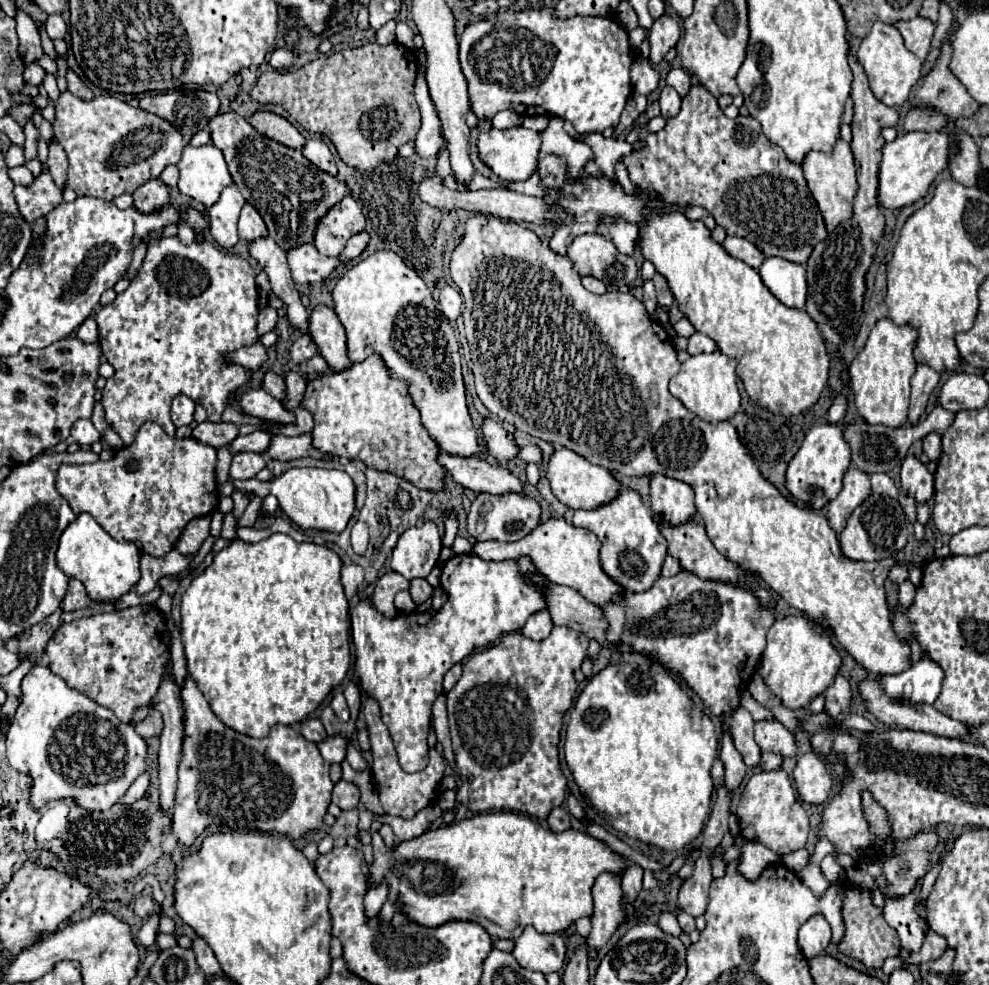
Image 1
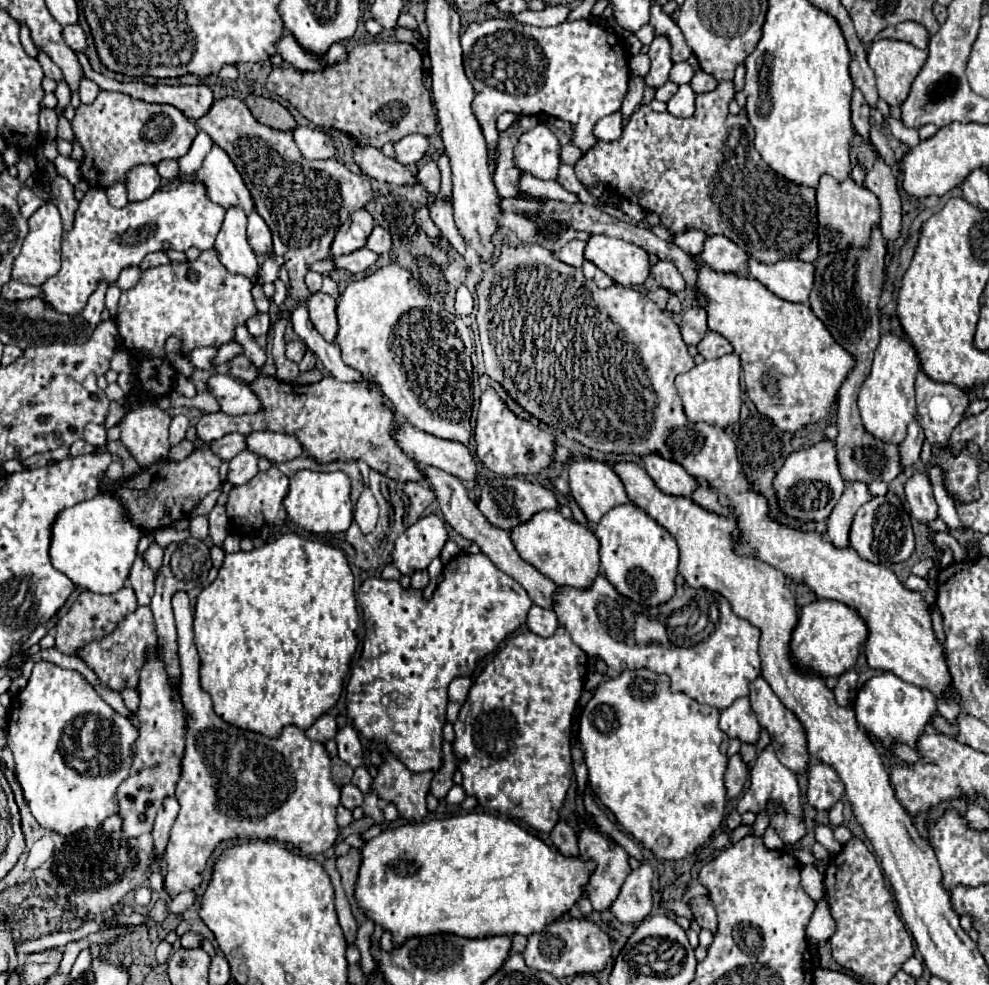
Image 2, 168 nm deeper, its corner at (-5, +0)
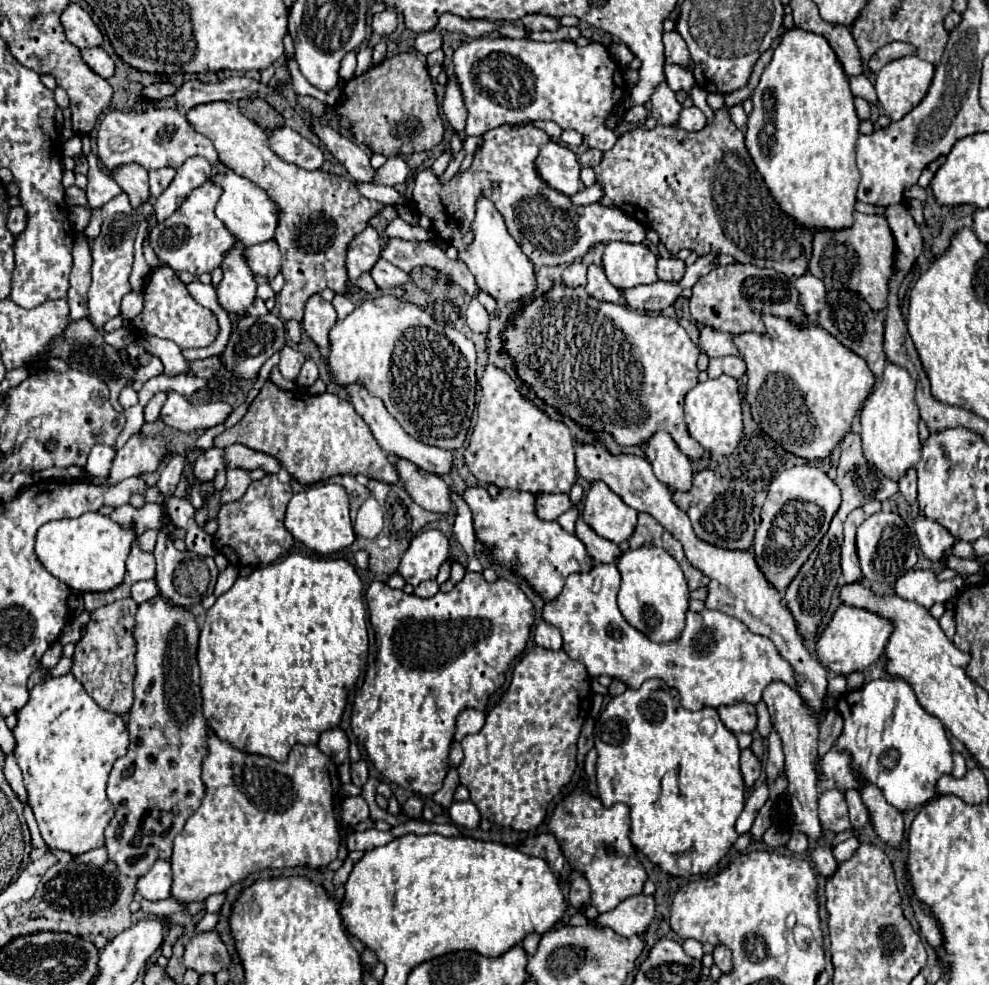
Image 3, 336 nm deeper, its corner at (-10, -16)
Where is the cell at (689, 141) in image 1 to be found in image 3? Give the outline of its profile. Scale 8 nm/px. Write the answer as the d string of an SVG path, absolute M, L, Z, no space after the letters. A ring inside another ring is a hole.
M766 50L756 62L748 84L736 92L724 94L724 106L714 112L712 124L698 132L686 132L678 126L662 126L658 124L652 130L638 126L626 134L622 134L614 148L604 152L602 162L594 166L596 182L602 186L600 206L620 208L630 218L638 220L644 228L652 228L658 232L660 242L666 246L670 254L680 252L682 248L694 250L698 256L720 252L730 254L742 264L754 264L760 268L774 268L782 272L790 282L804 276L808 272L808 264L812 258L812 238L814 230L798 224L792 216L780 210L778 202L772 198L768 186L764 184L758 168L754 166L746 146L744 132L738 130L730 118L730 106L742 104L748 100L758 84L762 68L768 64L772 50Z

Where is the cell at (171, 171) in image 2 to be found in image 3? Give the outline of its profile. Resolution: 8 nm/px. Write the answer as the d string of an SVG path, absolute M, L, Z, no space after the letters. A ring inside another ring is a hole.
M160 168L150 172L150 194L158 198L170 186L170 182L174 180L174 174L176 174L174 168Z

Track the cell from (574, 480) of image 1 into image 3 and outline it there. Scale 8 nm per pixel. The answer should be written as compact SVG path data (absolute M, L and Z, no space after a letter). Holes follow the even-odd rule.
M592 482L586 494L582 518L602 538L614 544L622 544L632 536L636 528L638 512L626 506L622 498L610 492L606 484Z

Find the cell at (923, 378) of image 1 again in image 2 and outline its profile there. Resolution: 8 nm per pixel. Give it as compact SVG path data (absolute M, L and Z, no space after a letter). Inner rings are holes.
M917 420L911 422L907 438L899 446L899 456L901 456L901 468L903 470L909 470L919 460L923 440L925 440L925 434L923 434L923 428L919 426L919 422Z

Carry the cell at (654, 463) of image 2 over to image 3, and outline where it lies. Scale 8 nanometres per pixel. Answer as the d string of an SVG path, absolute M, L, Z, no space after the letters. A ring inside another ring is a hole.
M656 432L650 438L650 444L644 444L644 452L646 452L646 460L652 464L654 476L674 494L674 492L688 492L694 484L694 470L692 464L686 456L682 456L682 452L678 452L678 446L674 444L674 440L670 438L668 432Z

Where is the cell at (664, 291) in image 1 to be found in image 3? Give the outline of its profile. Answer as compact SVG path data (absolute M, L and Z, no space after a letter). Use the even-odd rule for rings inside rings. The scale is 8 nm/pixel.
M660 258L658 260L658 278L664 282L680 282L684 276L684 262L682 260L672 260L672 258Z

